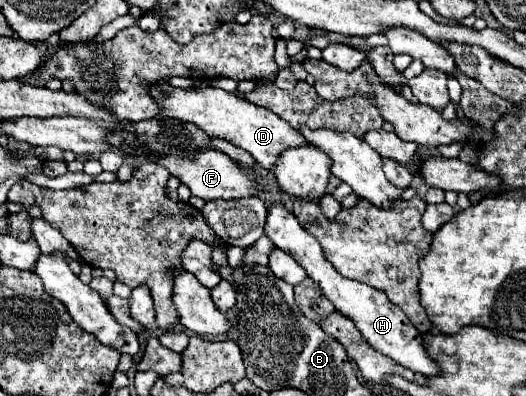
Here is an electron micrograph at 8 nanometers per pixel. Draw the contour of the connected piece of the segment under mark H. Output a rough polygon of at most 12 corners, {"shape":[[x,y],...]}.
{"shape":[[280,203],[264,233],[368,345],[426,377],[422,335],[384,293],[340,277]]}

